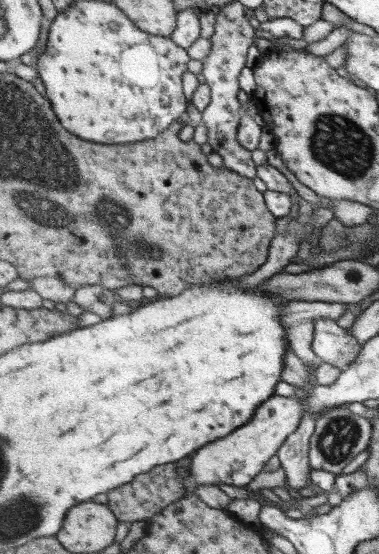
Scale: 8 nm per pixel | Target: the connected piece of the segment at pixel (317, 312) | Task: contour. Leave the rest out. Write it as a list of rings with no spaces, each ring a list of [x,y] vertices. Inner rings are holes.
[[[290,301],[283,307],[283,324],[287,328],[287,337],[291,349],[301,361],[313,369],[318,369],[321,358],[313,351],[315,321],[321,317],[331,317],[337,321],[347,313],[347,305],[342,303]]]

